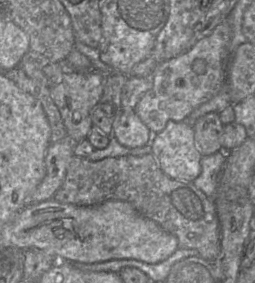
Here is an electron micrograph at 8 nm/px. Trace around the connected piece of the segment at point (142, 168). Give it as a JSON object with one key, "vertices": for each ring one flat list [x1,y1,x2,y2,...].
{"vertices":[[152,153,106,157,98,161,74,155,53,198,78,206,95,206,108,200,127,201,141,215,175,235,180,248,195,249,208,262,214,262,221,251,220,222,213,199,192,182,181,182,167,176]]}

